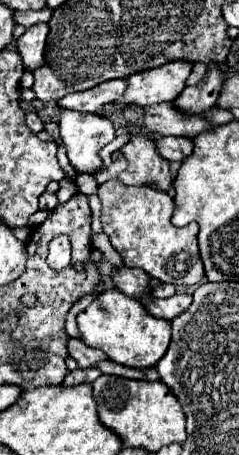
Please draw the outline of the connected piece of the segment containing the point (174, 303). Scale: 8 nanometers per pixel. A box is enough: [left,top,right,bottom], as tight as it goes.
[142,294,192,320]

